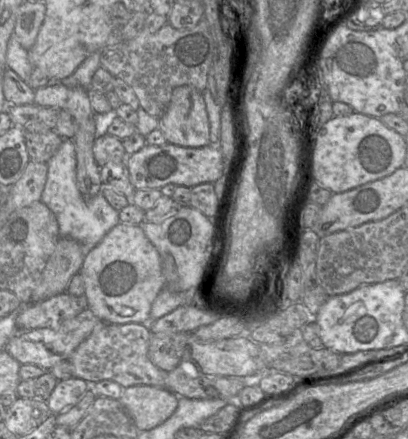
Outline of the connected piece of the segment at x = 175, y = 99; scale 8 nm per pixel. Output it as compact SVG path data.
M188 85L176 87L158 128L167 143L191 148L209 145L210 124L202 93Z

